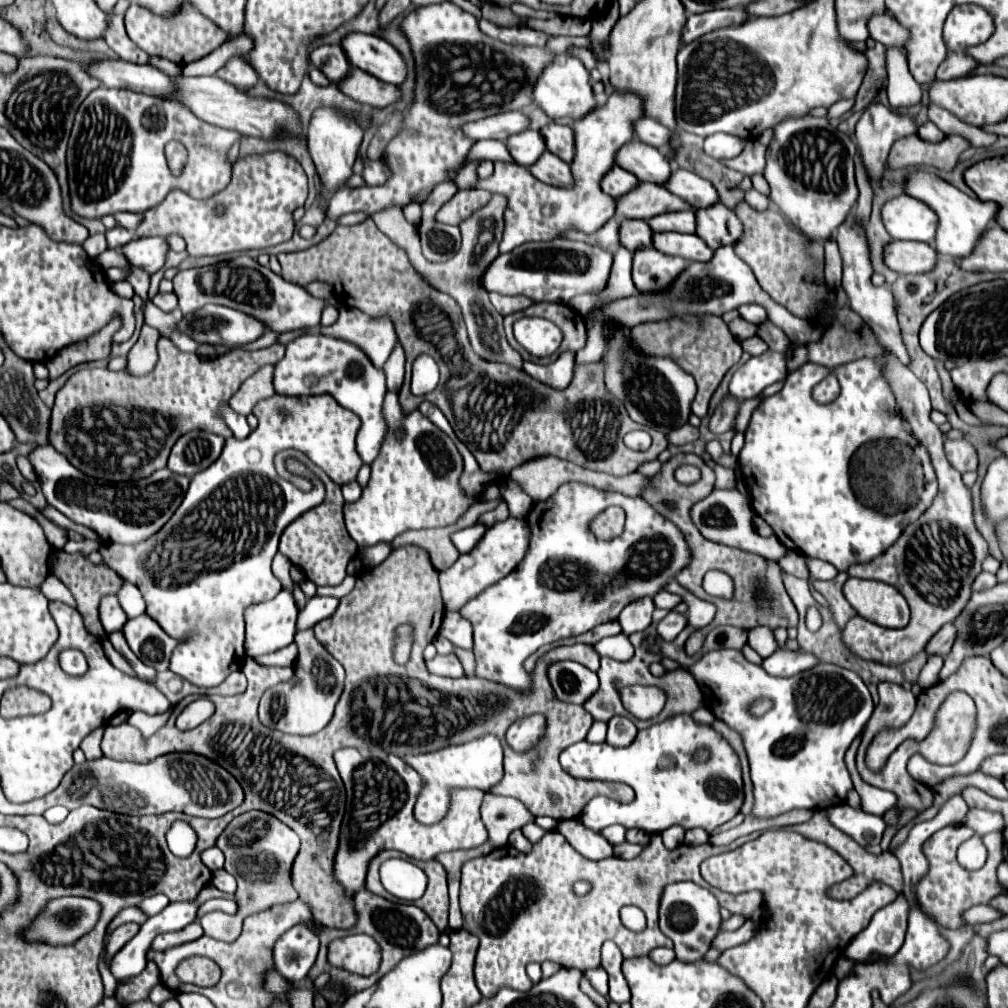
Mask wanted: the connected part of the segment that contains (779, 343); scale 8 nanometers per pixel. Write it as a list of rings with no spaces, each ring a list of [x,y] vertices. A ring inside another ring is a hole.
[[[769,320],[759,326],[759,334],[767,340],[769,348],[775,350],[775,352],[785,352],[785,350],[789,350],[789,346],[791,346],[791,342],[789,342],[789,338],[785,336],[785,332],[783,332],[781,328],[777,328],[775,324],[771,324]]]

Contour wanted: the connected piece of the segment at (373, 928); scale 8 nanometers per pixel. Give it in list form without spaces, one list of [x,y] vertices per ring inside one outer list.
[[[361,888],[357,894],[355,894],[355,908],[357,908],[357,924],[355,928],[349,930],[349,934],[369,934],[375,938],[375,942],[381,946],[383,950],[383,962],[381,962],[381,968],[371,974],[371,976],[355,976],[353,972],[343,972],[343,968],[335,968],[331,966],[327,959],[328,946],[332,940],[330,940],[330,934],[328,934],[328,928],[322,928],[318,937],[320,938],[320,948],[315,962],[315,966],[311,968],[309,972],[309,978],[315,980],[321,972],[329,972],[331,974],[331,982],[333,984],[343,984],[349,988],[351,994],[363,990],[363,988],[369,988],[371,984],[375,984],[379,978],[383,978],[391,968],[395,968],[395,964],[399,964],[399,960],[403,960],[405,956],[411,956],[415,952],[421,952],[423,948],[429,948],[431,944],[437,944],[439,942],[439,930],[437,926],[431,922],[431,918],[417,906],[413,904],[393,904],[381,896],[375,896],[371,892],[367,892],[365,888]]]

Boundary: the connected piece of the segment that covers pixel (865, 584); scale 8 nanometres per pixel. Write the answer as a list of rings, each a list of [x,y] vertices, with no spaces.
[[[849,578],[843,584],[843,596],[847,596],[847,602],[859,616],[879,626],[903,628],[909,622],[907,600],[885,582]]]

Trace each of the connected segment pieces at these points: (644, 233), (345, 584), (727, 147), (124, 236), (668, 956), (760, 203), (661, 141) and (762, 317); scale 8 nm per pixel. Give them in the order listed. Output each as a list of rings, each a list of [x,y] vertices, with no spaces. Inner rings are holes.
[[[621,220],[619,224],[619,244],[631,252],[637,248],[649,248],[651,236],[653,230],[645,220]]]
[[[347,575],[343,580],[342,584],[338,586],[323,586],[317,588],[317,596],[333,596],[341,599],[351,592],[356,582],[356,576]]]
[[[715,134],[715,136],[707,136],[703,150],[705,154],[723,160],[723,158],[735,158],[745,146],[745,140],[731,136],[731,134]]]
[[[115,226],[113,230],[107,230],[105,236],[107,236],[107,246],[109,246],[109,248],[121,248],[121,246],[125,246],[127,242],[133,240],[133,234],[127,232],[127,230],[121,228],[121,226]]]
[[[655,948],[651,954],[649,954],[651,960],[655,960],[655,964],[667,964],[671,960],[675,960],[675,952],[671,948]]]
[[[753,188],[745,192],[745,200],[747,200],[755,210],[765,210],[765,208],[769,206],[769,198],[767,198],[765,194],[753,190]]]
[[[645,118],[645,120],[635,120],[635,136],[637,136],[637,140],[641,140],[645,144],[651,144],[651,146],[663,150],[669,146],[673,134],[659,122]]]
[[[753,304],[752,306],[742,305],[738,308],[739,314],[745,320],[751,320],[753,324],[761,324],[767,320],[767,314],[762,306]]]

